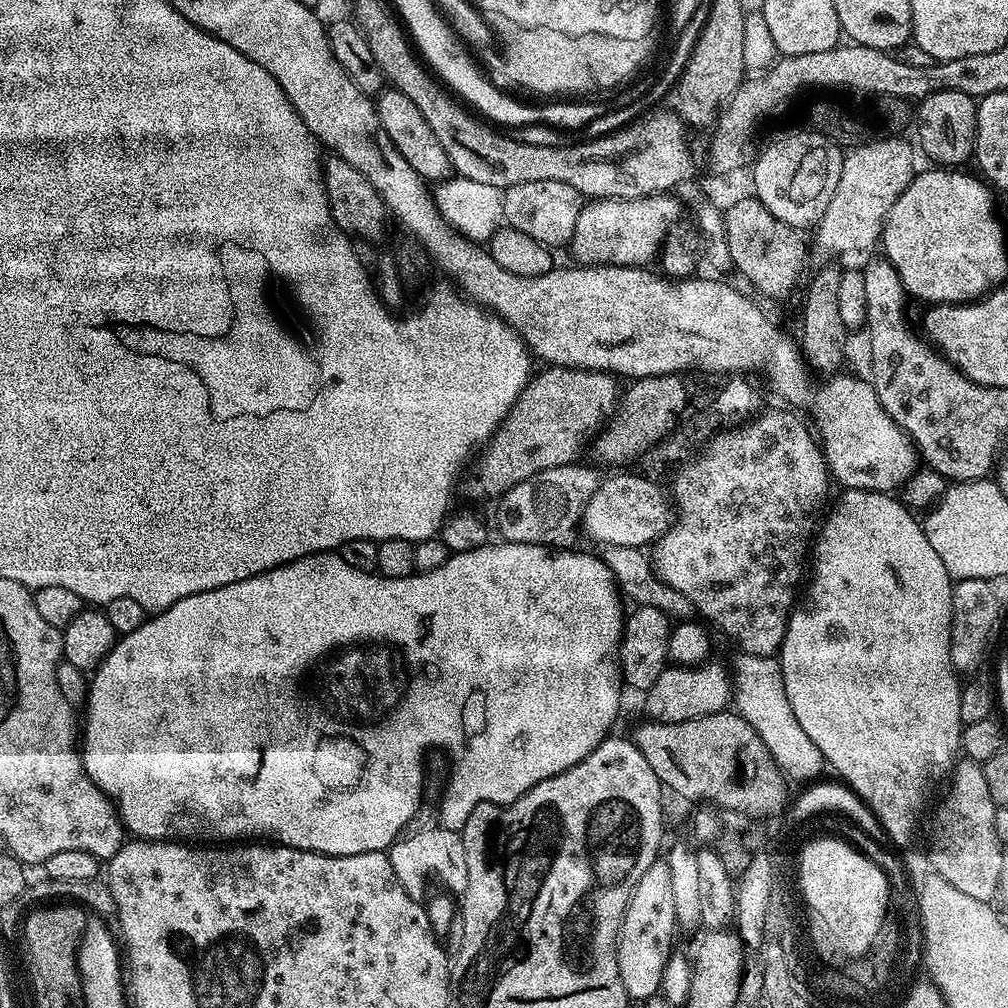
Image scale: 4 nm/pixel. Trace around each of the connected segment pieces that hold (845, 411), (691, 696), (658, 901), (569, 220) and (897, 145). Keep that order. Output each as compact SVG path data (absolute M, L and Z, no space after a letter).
M832 374L828 380L812 396L812 416L816 419L815 431L822 445L824 460L828 463L831 479L836 480L845 489L867 488L870 492L891 493L892 488L903 489L908 480L918 471L918 453L915 444L886 414L882 402L878 402L878 394L867 379L860 379L853 374Z
M713 662L703 666L668 666L665 672L655 673L652 685L643 697L647 719L658 723L682 723L700 716L725 711L732 697L729 675Z
M657 858L650 862L650 866L646 866L646 874L638 878L638 886L634 886L634 894L630 894L630 902L622 918L620 937L616 939L618 974L622 978L622 986L629 1001L643 1002L661 991L664 971L674 956L672 939L675 936L678 936L678 929L674 914L670 866L667 859Z
M522 182L518 186L503 189L504 220L507 227L522 230L522 234L530 234L534 242L542 242L549 250L557 250L563 246L571 245L574 226L578 226L578 214L582 207L582 197L574 186L566 186L566 182Z
M899 135L885 136L885 140L872 138L853 147L844 156L838 188L816 226L816 242L820 247L830 252L864 252L881 243L884 220L917 171L911 146L899 140Z

